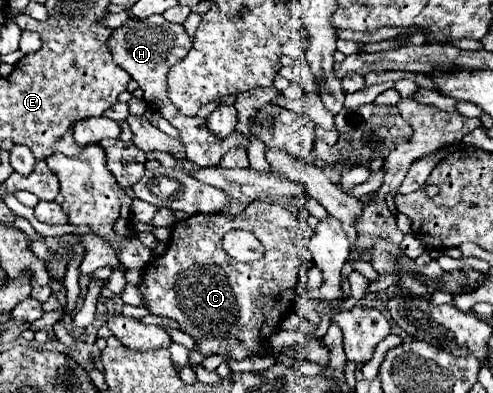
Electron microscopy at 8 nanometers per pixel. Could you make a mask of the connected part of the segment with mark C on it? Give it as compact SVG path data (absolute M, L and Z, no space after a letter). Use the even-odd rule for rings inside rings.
M252 201L252 203L246 207L246 213L242 213L242 215L230 215L230 217L228 217L228 215L220 215L220 213L208 213L208 215L200 213L200 215L196 215L196 217L188 217L188 219L184 219L184 221L178 221L178 223L172 227L172 237L170 237L170 243L168 243L168 247L166 247L166 253L154 257L154 259L144 267L142 281L140 281L138 289L140 289L142 297L144 297L146 309L148 309L152 315L168 317L168 319L176 321L176 323L178 323L178 329L184 331L184 333L188 333L188 335L194 339L196 351L202 353L204 357L208 357L208 355L226 355L230 361L242 361L242 359L252 357L252 355L264 355L264 353L270 353L270 337L280 331L280 321L284 319L284 315L288 315L288 313L294 309L294 301L296 301L298 295L296 295L294 283L290 283L290 279L298 273L298 267L300 267L302 259L308 257L308 253L310 253L310 251L308 251L308 241L312 239L312 233L314 233L314 231L312 231L308 225L304 225L296 215L292 215L288 209L284 209L284 207L276 205L276 203ZM236 227L248 229L248 231L252 231L252 233L258 237L258 241L264 245L264 257L262 257L262 259L252 261L252 263L238 263L238 261L234 261L232 257L226 255L226 251L222 249L222 243L220 243L220 241L222 241L222 235L224 235L226 231L230 231L230 229L236 229Z

